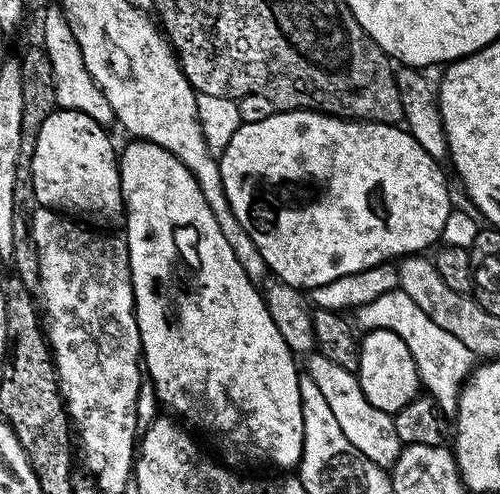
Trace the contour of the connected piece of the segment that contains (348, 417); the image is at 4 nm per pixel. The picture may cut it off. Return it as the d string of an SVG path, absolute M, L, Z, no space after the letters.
M317 351L311 352L305 361L304 369L305 372L306 369L310 372L307 373L309 380L314 381L316 387L320 387L320 395L324 395L328 407L332 407L332 415L336 418L336 423L340 423L340 431L344 431L348 443L352 443L356 451L372 459L372 463L383 467L393 465L403 446L401 439L396 435L396 423L391 414L380 411L380 407L372 407L372 403L368 403L368 395L364 395L360 387L357 372L332 363L332 359Z

